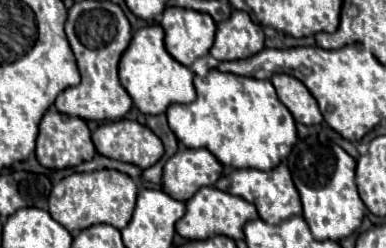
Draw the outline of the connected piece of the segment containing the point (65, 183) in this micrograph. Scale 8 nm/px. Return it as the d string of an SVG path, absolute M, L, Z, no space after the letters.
M113 169L93 173L73 173L53 185L49 195L49 213L67 231L75 229L81 231L97 223L107 223L113 225L115 229L123 229L131 221L135 199L137 199L137 183L125 173Z

